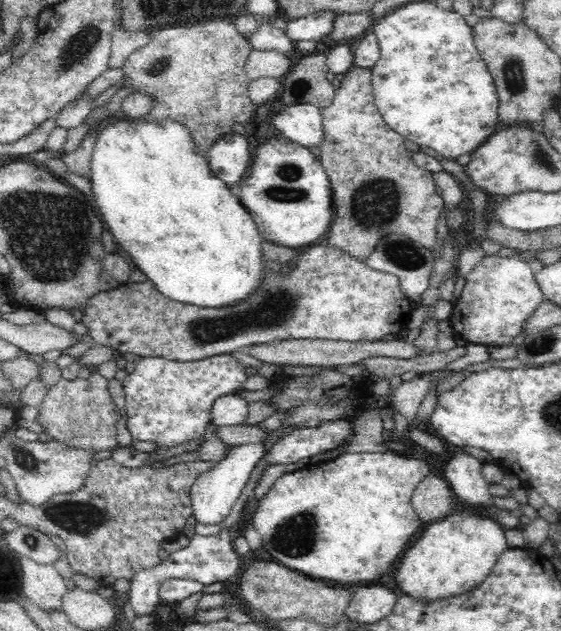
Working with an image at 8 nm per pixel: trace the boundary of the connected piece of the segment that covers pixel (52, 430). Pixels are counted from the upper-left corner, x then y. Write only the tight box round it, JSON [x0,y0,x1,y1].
[36,365,121,454]

